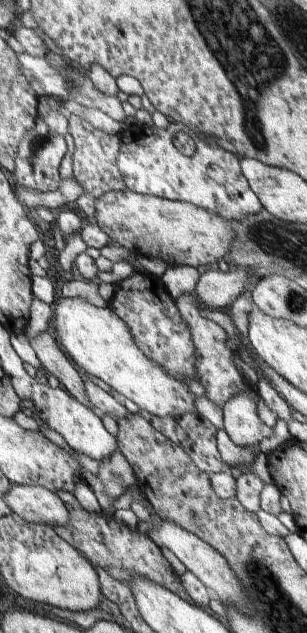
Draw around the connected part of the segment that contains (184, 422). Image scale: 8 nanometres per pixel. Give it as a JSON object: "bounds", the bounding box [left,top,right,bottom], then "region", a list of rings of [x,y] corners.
{"bounds":[139,410,226,475],"region":[[[143,410],[139,414],[173,444],[182,446],[208,475],[226,470],[216,439],[218,430],[205,417],[193,413],[181,417],[158,417]]]}

